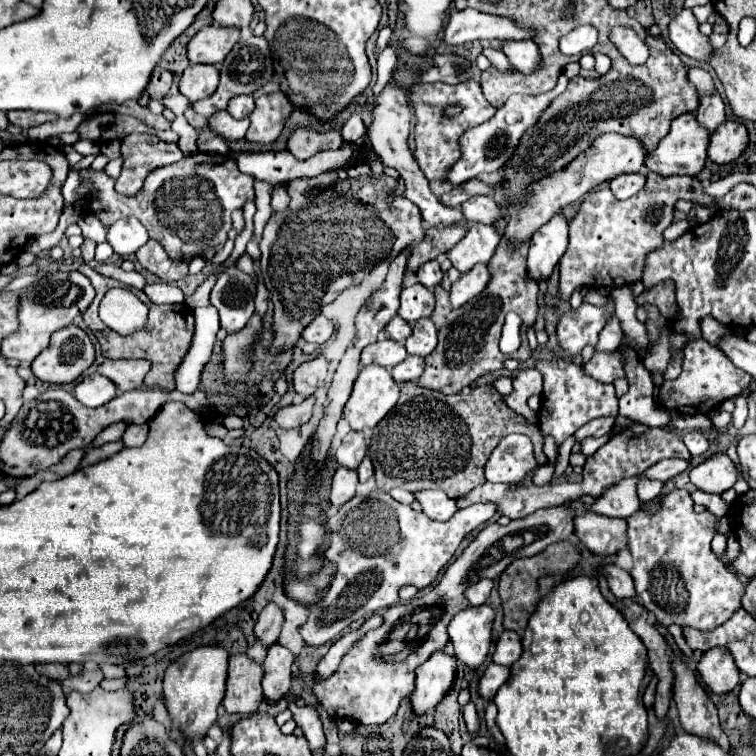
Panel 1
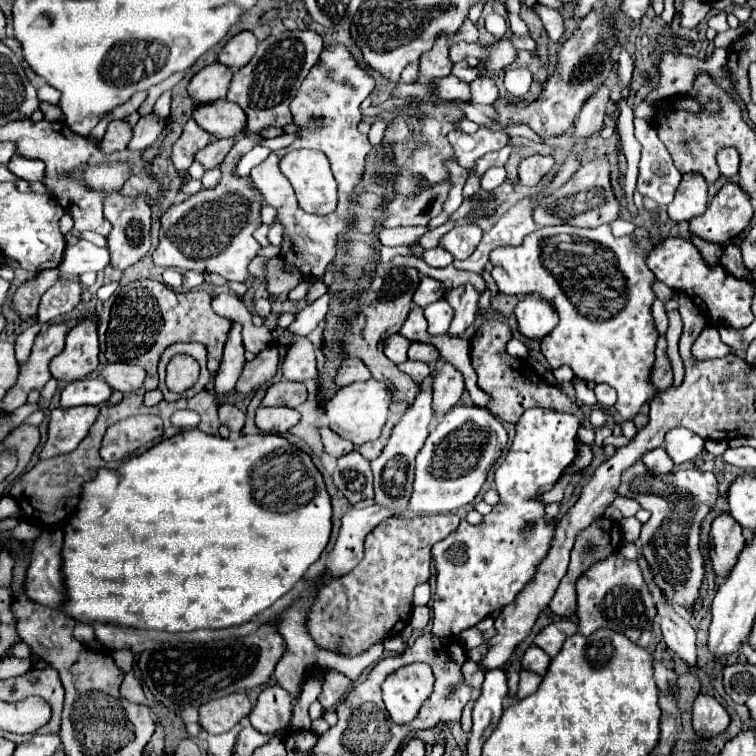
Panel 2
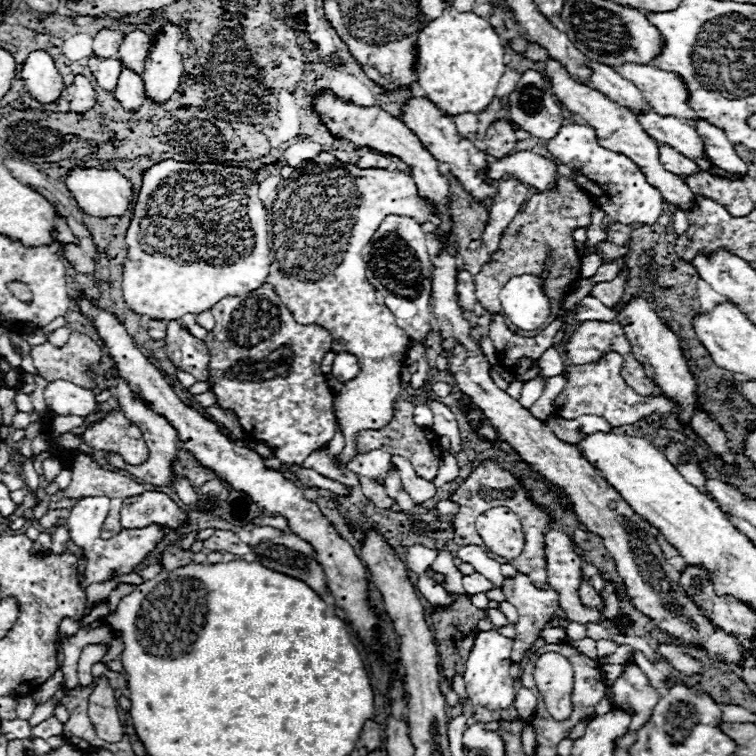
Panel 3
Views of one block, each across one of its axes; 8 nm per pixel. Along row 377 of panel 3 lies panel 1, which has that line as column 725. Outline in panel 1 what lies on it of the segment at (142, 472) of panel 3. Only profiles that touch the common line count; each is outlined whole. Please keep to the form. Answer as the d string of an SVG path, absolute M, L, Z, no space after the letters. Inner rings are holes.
M714 90L708 96L700 96L700 104L698 104L698 110L696 110L696 118L710 132L714 132L714 128L718 128L726 120L724 102L722 102L718 90Z

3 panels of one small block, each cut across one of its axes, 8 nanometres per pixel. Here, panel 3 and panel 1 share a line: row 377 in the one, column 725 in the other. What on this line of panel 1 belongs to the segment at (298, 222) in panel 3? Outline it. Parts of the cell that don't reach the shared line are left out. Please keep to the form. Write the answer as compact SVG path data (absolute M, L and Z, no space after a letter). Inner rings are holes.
M692 340L692 342L688 342L688 346L684 346L682 374L676 380L668 380L660 386L658 404L666 410L678 412L680 416L708 414L712 408L716 408L724 400L736 398L744 390L748 390L750 382L752 382L752 376L748 376L748 372L744 372L744 370L738 370L712 344L708 344L706 340Z

